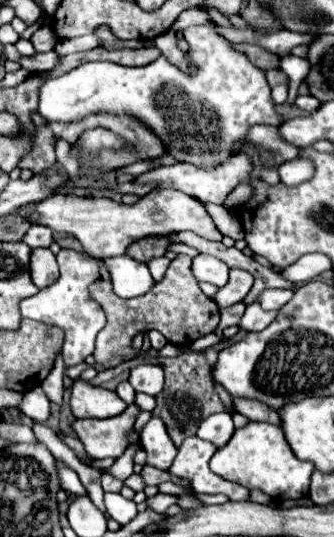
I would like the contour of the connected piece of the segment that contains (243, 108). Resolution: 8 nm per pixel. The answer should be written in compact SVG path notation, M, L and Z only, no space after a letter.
M217 23L183 29L183 37L189 43L189 71L181 71L177 65L167 63L165 55L159 55L145 67L95 61L83 63L61 77L45 79L39 93L39 115L47 121L67 123L95 113L133 117L165 143L167 155L173 159L197 167L217 167L217 163L245 153L253 165L249 179L259 181L263 169L277 167L275 155L251 145L247 131L257 123L279 127L283 117L275 109L265 71L255 67L247 53L237 51L215 27Z

